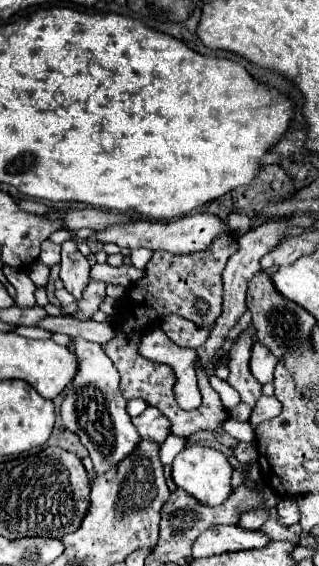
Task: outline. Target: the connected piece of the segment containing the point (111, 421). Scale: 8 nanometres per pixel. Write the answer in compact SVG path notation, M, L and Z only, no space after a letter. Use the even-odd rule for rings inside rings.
M53 333L51 339L59 345L67 345L73 342L76 348L76 357L78 357L78 373L70 383L70 391L66 393L62 401L62 423L74 431L82 445L88 449L90 459L94 463L94 477L102 477L102 473L108 473L118 465L118 461L124 461L140 441L140 435L136 427L130 421L130 415L126 413L126 401L122 393L118 391L118 381L120 375L114 369L112 361L106 357L102 347L98 343L82 339L68 337L64 334Z

